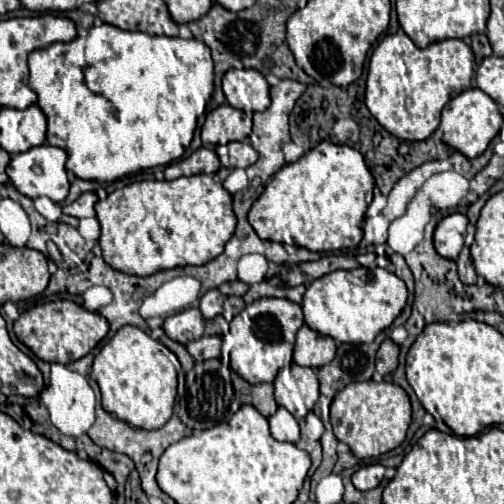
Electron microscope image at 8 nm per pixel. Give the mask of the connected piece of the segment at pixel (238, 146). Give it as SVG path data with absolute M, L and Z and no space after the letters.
M229 142L215 149L221 165L228 169L249 168L257 162L257 150L249 142Z

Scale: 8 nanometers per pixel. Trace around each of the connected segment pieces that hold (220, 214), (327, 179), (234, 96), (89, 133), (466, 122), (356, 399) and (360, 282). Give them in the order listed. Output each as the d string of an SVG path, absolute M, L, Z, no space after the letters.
M207 174L177 178L171 182L135 182L123 190L111 192L105 200L97 202L95 212L101 224L99 246L103 250L105 262L115 270L133 276L151 276L159 270L179 266L203 266L223 252L223 246L233 236L237 226L231 194L223 188L219 180Z
M321 142L301 160L285 164L271 178L249 212L249 224L265 240L291 242L311 252L353 248L363 238L361 222L372 201L373 188L373 176L357 150Z
M229 70L223 76L223 92L233 108L243 112L263 112L269 100L269 84L257 70Z
M99 24L89 28L89 34L85 38L75 38L71 42L57 42L47 48L39 48L29 54L29 86L39 96L37 104L43 110L47 118L47 142L51 146L61 146L67 152L67 170L73 172L81 180L95 180L95 182L113 182L125 174L133 174L139 170L165 166L177 158L181 158L191 144L193 132L197 128L197 118L205 114L205 104L211 98L213 92L213 60L211 52L203 42L197 42L195 38L183 40L183 38L169 38L169 36L149 36L145 32L129 32L121 30L111 24Z
M469 88L465 92L461 92L457 98L453 98L443 108L439 130L443 132L443 140L451 148L459 150L467 158L477 158L487 150L489 142L497 136L501 124L503 124L503 116L501 116L499 108L497 108L497 104L483 90Z
M353 382L335 394L330 416L333 433L339 442L345 442L357 458L377 458L405 440L411 424L411 402L407 392L393 382Z
M357 268L357 270L335 270L323 278L311 282L303 294L305 324L343 344L365 344L373 342L379 332L389 328L407 304L405 284L385 268Z

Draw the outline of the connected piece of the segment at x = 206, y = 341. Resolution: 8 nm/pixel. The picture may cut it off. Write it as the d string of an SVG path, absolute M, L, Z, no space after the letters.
M203 336L187 344L189 354L195 360L211 360L221 356L221 338L219 336Z

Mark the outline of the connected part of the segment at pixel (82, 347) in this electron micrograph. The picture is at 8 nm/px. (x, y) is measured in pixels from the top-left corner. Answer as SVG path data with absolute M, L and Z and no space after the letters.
M57 300L23 312L19 320L15 320L13 332L39 360L69 364L87 356L107 336L109 322L97 312L89 312L71 300Z

